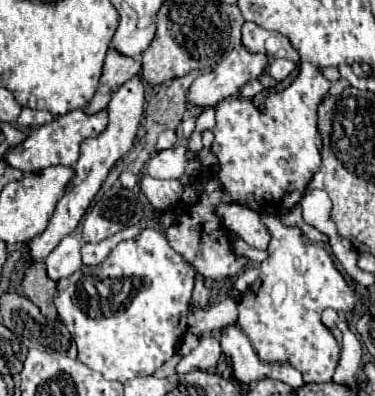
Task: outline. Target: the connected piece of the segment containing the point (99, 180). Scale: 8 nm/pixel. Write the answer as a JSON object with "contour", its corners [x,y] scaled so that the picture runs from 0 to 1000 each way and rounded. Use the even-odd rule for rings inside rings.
{"contour":[[[371,194],[344,199],[333,215],[323,215],[301,235],[301,245],[291,255],[291,270],[285,270],[291,311],[285,311],[280,331],[253,341],[253,346],[237,346],[237,351],[227,351],[216,361],[211,402],[195,417],[200,447],[184,457],[184,467],[173,477],[173,492],[157,503],[157,513],[147,523],[147,543],[136,548],[125,578],[83,609],[83,649],[93,659],[120,654],[152,624],[152,614],[168,598],[179,598],[179,593],[189,593],[200,583],[205,563],[216,558],[216,548],[237,528],[237,513],[248,508],[248,497],[269,477],[275,457],[285,452],[285,437],[296,432],[296,422],[312,412],[312,402],[323,402],[355,371],[360,341],[365,341],[365,321],[371,321],[376,295],[381,295],[381,260],[387,260],[387,250],[381,250],[381,215],[376,215]]]}

